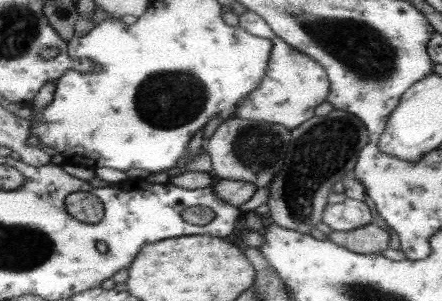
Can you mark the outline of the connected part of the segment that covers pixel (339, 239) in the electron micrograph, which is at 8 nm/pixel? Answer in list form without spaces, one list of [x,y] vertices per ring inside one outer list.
[[[366,225],[350,232],[330,232],[328,240],[339,247],[344,247],[353,253],[376,253],[389,248],[390,232],[384,231],[378,225]]]

